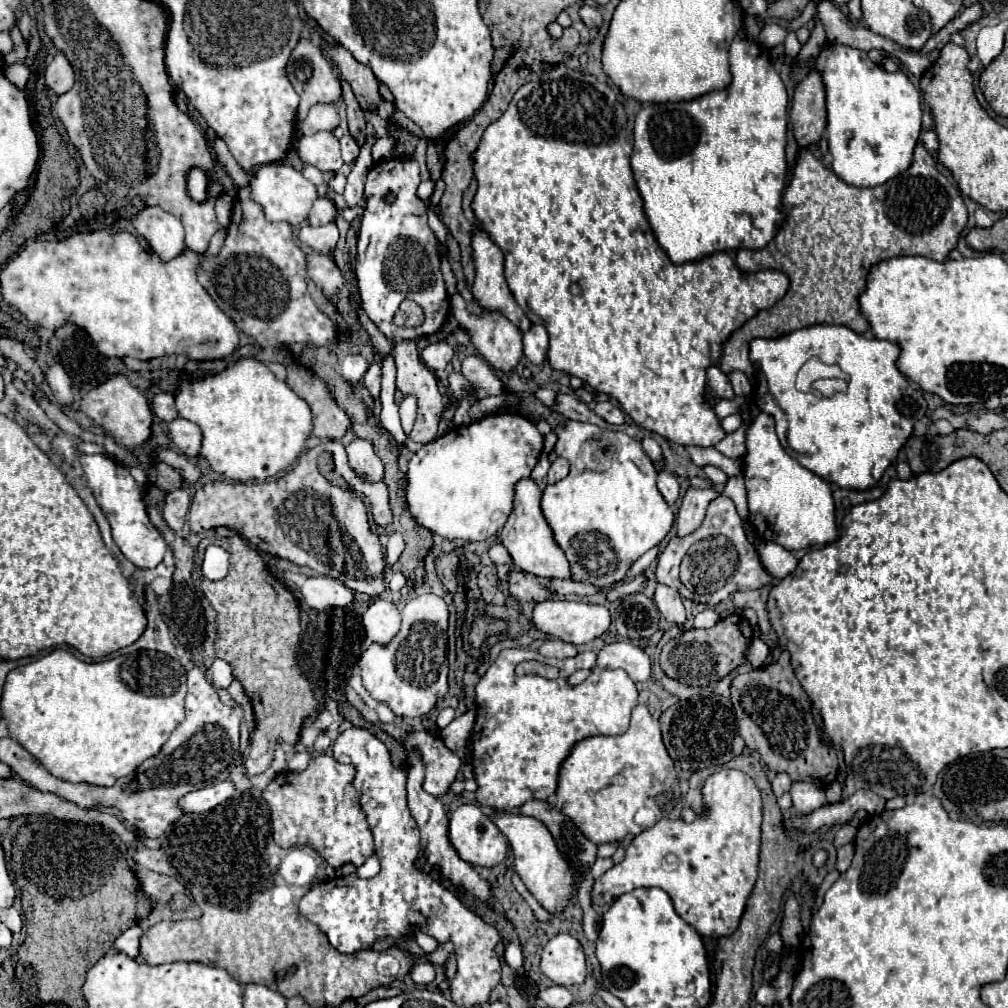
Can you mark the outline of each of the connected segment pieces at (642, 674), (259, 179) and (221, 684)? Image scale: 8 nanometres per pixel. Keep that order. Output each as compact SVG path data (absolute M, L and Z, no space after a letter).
M632 642L606 644L598 652L596 664L600 668L622 668L634 682L646 682L650 678L650 658Z
M272 162L272 164L264 164L260 166L250 184L250 198L254 202L258 202L264 210L264 216L270 220L270 222L288 222L290 226L300 226L306 222L308 214L310 214L310 208L314 204L314 200L318 198L316 194L316 186L312 182L308 182L302 172L294 170L292 166L286 166L282 162Z
M216 658L216 660L212 662L212 666L208 668L208 672L210 672L212 684L214 684L216 688L228 688L230 682L234 680L230 666L228 666L222 658Z

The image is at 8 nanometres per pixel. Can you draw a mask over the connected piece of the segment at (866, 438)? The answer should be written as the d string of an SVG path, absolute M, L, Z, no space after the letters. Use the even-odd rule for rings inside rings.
M814 324L802 330L794 330L788 336L784 334L780 338L754 338L750 340L748 346L750 346L750 360L758 370L764 372L768 382L770 400L764 400L760 410L774 418L776 432L783 448L804 468L822 476L826 482L838 484L840 488L854 488L854 490L872 488L874 482L880 480L882 472L894 462L900 448L906 444L908 436L912 434L914 422L926 414L926 400L922 392L918 388L912 388L896 368L896 358L900 354L900 348L892 342L864 338L846 326ZM822 352L844 354L844 372L850 374L846 394L818 398L818 396L808 396L804 392L798 392L794 388L794 380L802 364L810 360L814 354L822 354Z

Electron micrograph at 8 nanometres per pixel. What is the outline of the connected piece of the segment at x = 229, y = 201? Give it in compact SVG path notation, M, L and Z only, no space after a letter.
M220 194L220 198L216 198L216 216L218 216L220 226L224 228L230 224L232 204L234 204L234 198L230 194Z

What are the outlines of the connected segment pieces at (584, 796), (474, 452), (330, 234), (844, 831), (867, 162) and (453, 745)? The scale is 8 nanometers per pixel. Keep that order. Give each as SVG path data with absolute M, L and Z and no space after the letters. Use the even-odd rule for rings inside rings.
M638 704L632 710L630 728L628 728L626 734L622 734L622 736L592 736L592 738L586 738L586 740L578 742L574 746L574 750L564 760L562 770L560 770L560 780L558 780L558 792L556 792L554 806L564 816L568 816L588 840L592 840L598 846L600 844L616 844L626 834L640 834L646 826L636 824L634 814L642 806L656 808L656 814L658 814L656 818L670 818L670 820L680 818L682 796L680 796L680 788L678 788L678 774L676 774L672 758L668 756L666 746L662 744L660 724L658 724L658 720L654 720L650 716L650 712L644 704ZM658 774L668 776L670 784L668 784L666 792L656 792L662 784Z
M488 414L478 422L468 426L458 426L448 430L444 436L424 444L408 462L406 472L406 504L412 520L418 526L424 526L432 534L438 534L448 540L486 540L494 536L506 522L512 500L514 484L530 476L536 466L538 456L542 454L544 436L538 432L534 422L518 414Z
M334 222L328 226L300 226L298 240L318 254L330 254L338 242L338 228Z
M844 824L844 826L836 832L836 836L834 836L834 846L840 848L840 846L852 842L854 836L856 836L856 830L858 830L858 828L856 828L854 824Z
M826 44L814 70L822 76L826 90L826 136L832 154L832 170L858 188L884 184L888 178L904 172L912 164L912 154L920 136L920 92L910 78L898 72L886 72L874 64L866 52Z
M466 710L462 716L454 718L444 730L442 730L442 740L450 750L458 750L466 744L472 726L474 726L474 710Z

